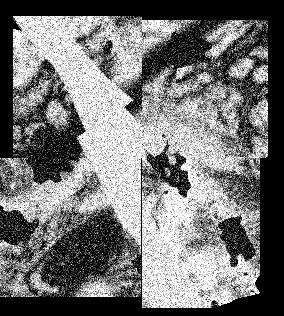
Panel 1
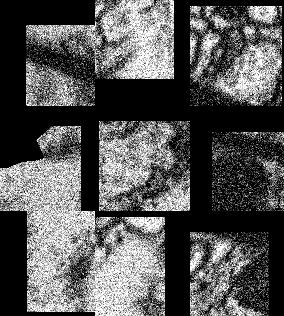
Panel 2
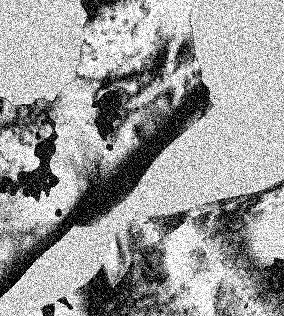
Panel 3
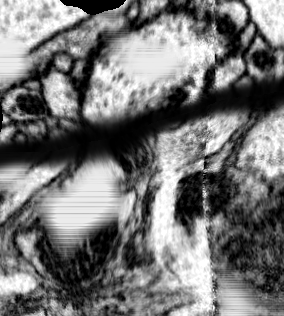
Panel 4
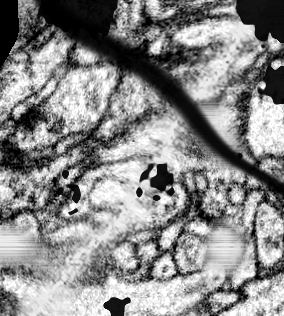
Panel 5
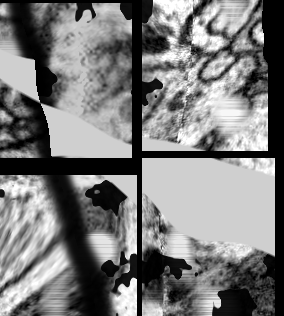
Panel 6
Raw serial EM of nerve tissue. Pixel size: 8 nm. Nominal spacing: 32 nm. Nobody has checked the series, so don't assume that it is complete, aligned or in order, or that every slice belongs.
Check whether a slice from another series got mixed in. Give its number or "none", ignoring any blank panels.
5

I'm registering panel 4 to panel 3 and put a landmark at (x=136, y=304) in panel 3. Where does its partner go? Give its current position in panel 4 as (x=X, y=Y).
(x=110, y=288)

